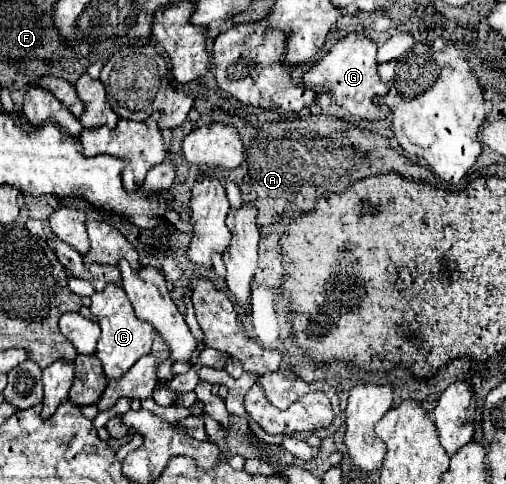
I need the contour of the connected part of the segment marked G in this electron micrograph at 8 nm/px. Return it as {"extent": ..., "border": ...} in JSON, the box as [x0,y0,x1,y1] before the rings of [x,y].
{"extent":[303,33,387,121],"border":[[[349,33],[347,37],[337,41],[331,51],[303,75],[303,83],[307,87],[331,89],[335,101],[339,103],[339,117],[341,113],[351,113],[351,121],[377,121],[377,115],[379,119],[387,117],[387,107],[379,107],[373,103],[375,97],[387,95],[387,85],[379,79],[377,65],[377,45],[361,33]]]}

